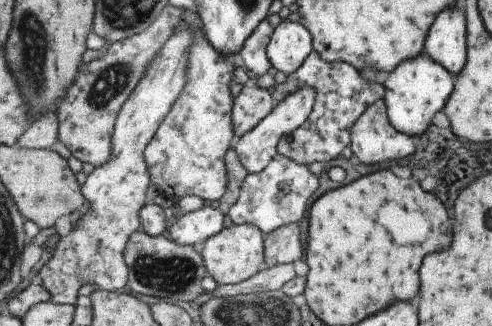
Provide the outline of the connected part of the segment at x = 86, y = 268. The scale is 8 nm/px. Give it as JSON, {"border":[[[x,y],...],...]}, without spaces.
{"border":[[[194,22],[179,23],[159,48],[115,118],[108,160],[86,169],[85,182],[79,189],[88,209],[68,234],[59,237],[52,256],[37,271],[53,303],[74,305],[77,290],[82,285],[95,285],[112,292],[127,285],[123,250],[128,237],[140,229],[138,211],[144,205],[144,194],[150,183],[144,150],[186,82],[185,52],[189,51],[192,24]]]}

